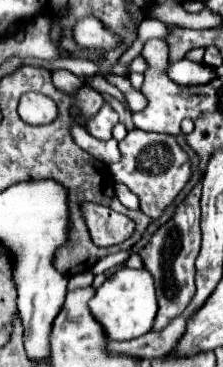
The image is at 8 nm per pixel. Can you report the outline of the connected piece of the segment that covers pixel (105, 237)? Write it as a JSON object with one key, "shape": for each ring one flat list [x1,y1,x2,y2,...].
{"shape":[[84,203,82,213,98,247,110,247,126,241,134,231,134,221,97,203]]}

